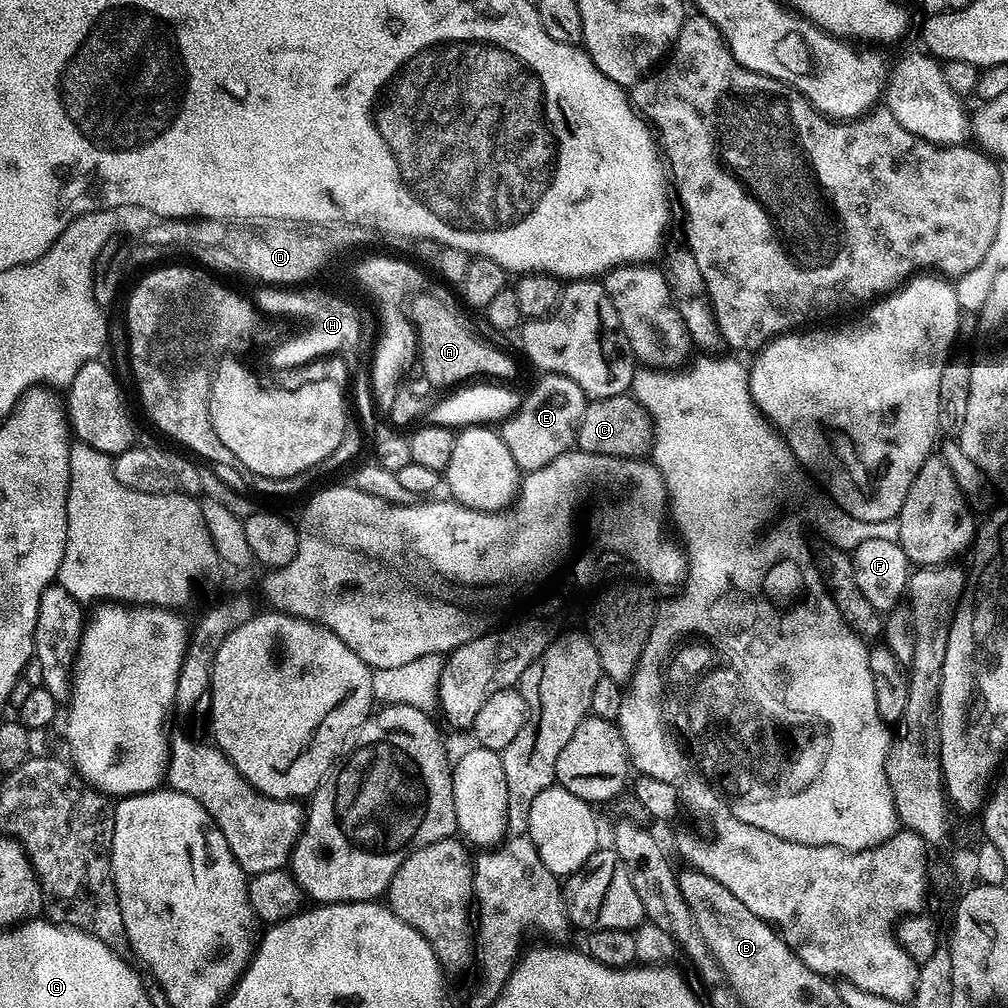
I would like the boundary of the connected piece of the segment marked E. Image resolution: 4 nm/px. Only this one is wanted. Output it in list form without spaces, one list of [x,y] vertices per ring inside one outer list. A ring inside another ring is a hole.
[[[551,374],[539,378],[541,380],[526,392],[515,415],[503,421],[498,428],[502,442],[506,442],[506,450],[514,454],[514,462],[524,474],[546,466],[575,445],[576,427],[580,425],[580,415],[586,403],[578,382]]]

